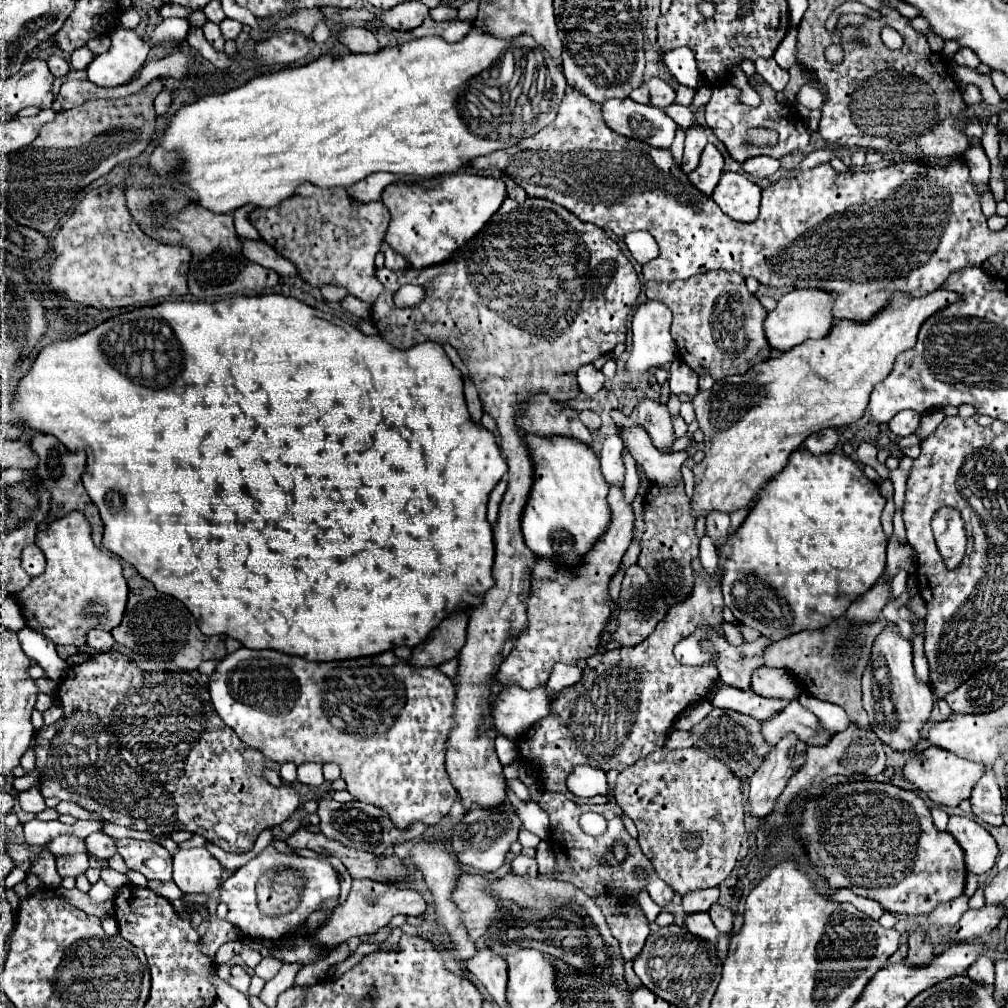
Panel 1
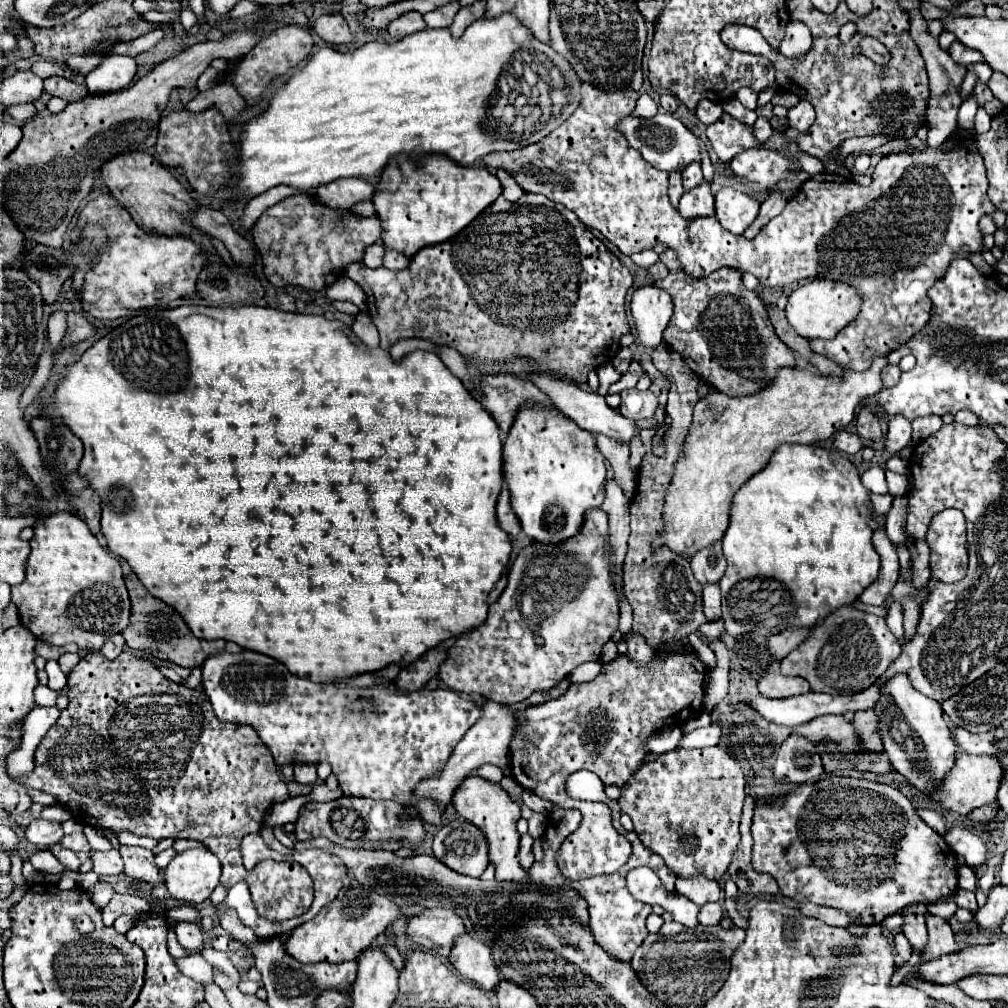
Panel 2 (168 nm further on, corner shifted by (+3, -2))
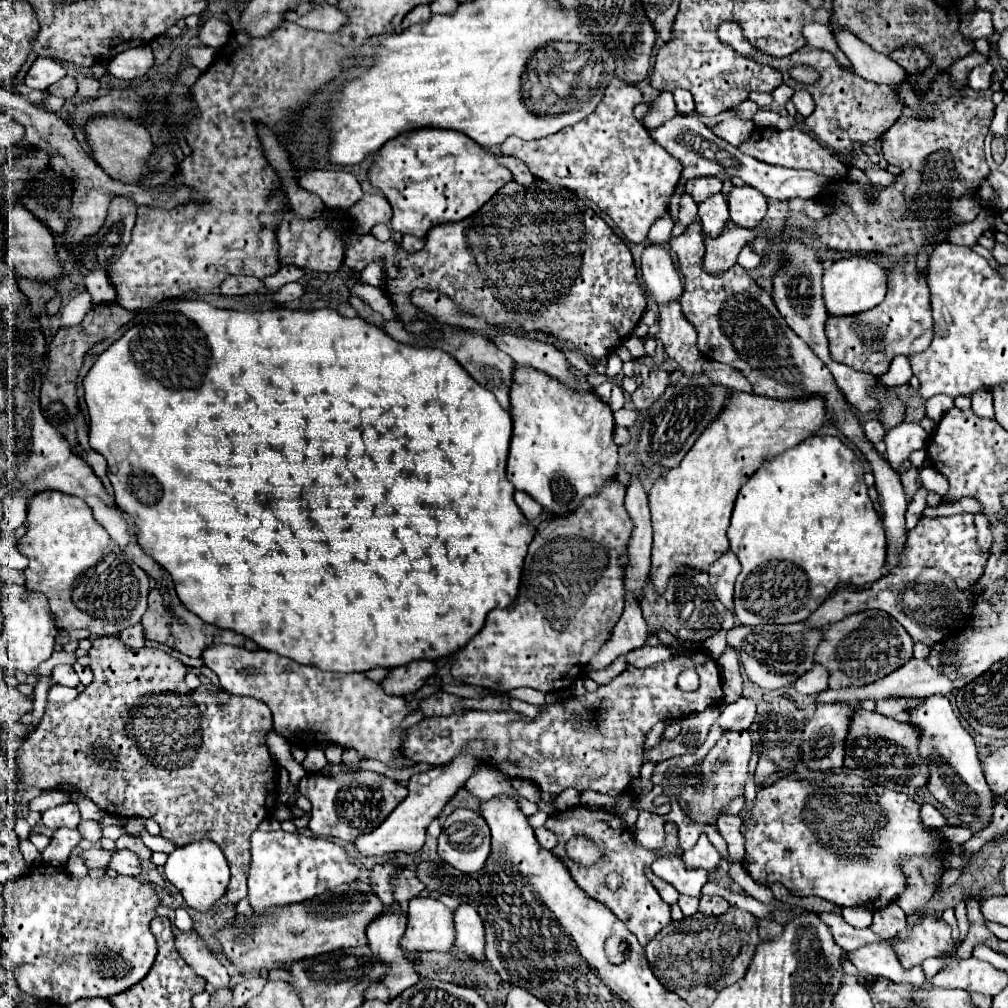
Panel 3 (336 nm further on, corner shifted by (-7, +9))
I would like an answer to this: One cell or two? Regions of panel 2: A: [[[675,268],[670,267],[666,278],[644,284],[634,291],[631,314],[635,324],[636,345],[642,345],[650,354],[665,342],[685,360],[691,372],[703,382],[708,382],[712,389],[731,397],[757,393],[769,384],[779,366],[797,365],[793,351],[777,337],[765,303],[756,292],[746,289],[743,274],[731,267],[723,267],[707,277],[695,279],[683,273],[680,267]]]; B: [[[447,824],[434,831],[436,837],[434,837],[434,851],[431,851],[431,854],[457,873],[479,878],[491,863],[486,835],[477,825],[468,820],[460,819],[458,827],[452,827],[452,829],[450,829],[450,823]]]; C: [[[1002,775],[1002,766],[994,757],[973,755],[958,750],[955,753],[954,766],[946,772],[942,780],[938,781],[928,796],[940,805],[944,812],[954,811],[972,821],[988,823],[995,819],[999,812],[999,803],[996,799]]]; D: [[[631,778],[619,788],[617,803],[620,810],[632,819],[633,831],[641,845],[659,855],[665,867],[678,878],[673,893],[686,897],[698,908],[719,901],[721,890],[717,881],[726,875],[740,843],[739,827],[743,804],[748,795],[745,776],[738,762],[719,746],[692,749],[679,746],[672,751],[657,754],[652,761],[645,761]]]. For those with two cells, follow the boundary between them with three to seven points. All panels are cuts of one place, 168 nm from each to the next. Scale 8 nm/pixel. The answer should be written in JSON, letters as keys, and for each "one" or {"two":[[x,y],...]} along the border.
{"A":{"two":[[653,283],[669,296],[672,303],[672,314],[663,332],[663,339],[665,341]]},"B":"one","C":{"two":[[995,801],[993,800],[985,805],[973,808],[964,815]]},"D":{"two":[[678,879],[704,878],[716,882]]}}

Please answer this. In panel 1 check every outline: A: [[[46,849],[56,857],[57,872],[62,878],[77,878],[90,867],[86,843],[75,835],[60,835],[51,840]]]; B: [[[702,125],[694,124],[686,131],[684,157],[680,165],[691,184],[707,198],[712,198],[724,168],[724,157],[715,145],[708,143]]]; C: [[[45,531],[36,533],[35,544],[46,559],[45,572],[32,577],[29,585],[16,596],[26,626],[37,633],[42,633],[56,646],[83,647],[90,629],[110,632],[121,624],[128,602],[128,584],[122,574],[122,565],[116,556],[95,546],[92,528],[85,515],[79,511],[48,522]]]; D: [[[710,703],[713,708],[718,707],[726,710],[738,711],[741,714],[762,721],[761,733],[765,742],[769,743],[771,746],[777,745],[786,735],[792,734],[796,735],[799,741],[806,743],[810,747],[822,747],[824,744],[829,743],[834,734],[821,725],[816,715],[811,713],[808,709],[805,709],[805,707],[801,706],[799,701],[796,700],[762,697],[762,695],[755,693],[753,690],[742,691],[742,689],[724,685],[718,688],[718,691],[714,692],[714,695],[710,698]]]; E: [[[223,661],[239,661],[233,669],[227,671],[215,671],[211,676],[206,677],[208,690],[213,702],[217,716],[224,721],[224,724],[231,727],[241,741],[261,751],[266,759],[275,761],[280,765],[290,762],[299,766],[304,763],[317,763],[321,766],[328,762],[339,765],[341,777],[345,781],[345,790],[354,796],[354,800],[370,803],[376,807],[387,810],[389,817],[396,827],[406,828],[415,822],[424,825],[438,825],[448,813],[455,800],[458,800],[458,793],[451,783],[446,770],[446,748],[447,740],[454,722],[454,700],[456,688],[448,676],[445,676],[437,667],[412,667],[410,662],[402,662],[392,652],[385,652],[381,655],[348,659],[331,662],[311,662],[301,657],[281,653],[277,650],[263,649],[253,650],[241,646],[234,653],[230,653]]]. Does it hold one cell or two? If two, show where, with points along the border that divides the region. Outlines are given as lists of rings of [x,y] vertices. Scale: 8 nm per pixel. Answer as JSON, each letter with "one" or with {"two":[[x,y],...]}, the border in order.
{"A":{"two":[[86,852],[78,852],[71,855],[60,854],[56,858]]},"B":{"two":[[708,143],[700,154],[696,168],[688,176]]},"C":"one","D":{"two":[[792,701],[785,708],[762,721]]},"E":"one"}

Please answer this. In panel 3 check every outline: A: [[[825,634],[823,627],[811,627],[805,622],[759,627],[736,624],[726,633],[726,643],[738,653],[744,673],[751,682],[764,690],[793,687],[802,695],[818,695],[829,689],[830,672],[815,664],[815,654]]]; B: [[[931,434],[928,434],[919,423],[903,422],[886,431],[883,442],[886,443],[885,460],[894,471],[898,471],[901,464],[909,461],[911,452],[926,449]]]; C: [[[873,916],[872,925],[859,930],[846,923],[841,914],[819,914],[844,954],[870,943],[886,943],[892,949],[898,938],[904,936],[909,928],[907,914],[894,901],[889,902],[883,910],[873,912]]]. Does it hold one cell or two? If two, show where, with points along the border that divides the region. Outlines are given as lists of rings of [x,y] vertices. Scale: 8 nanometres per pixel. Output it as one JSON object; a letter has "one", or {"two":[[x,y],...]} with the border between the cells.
{"A":{"two":[[815,665],[804,673],[793,686]]},"B":"one","C":{"two":[[869,927],[874,934],[884,940],[888,938],[897,939]]}}

